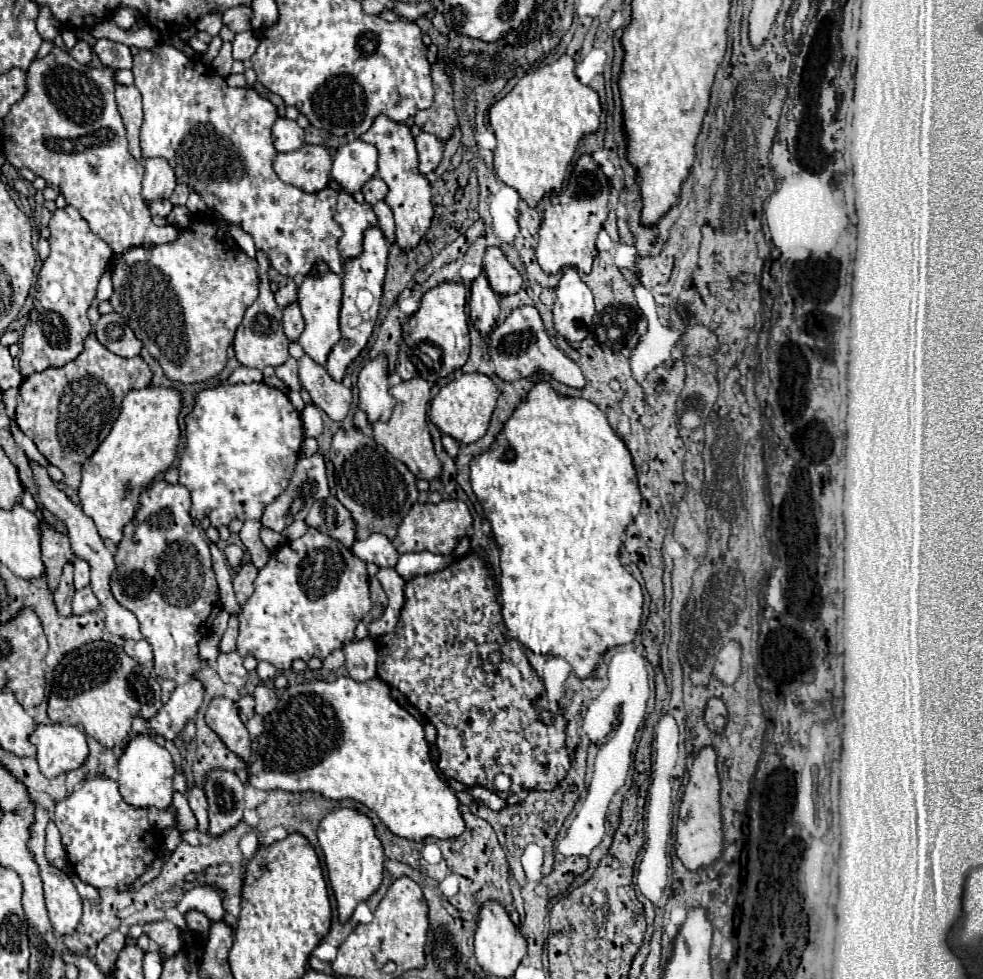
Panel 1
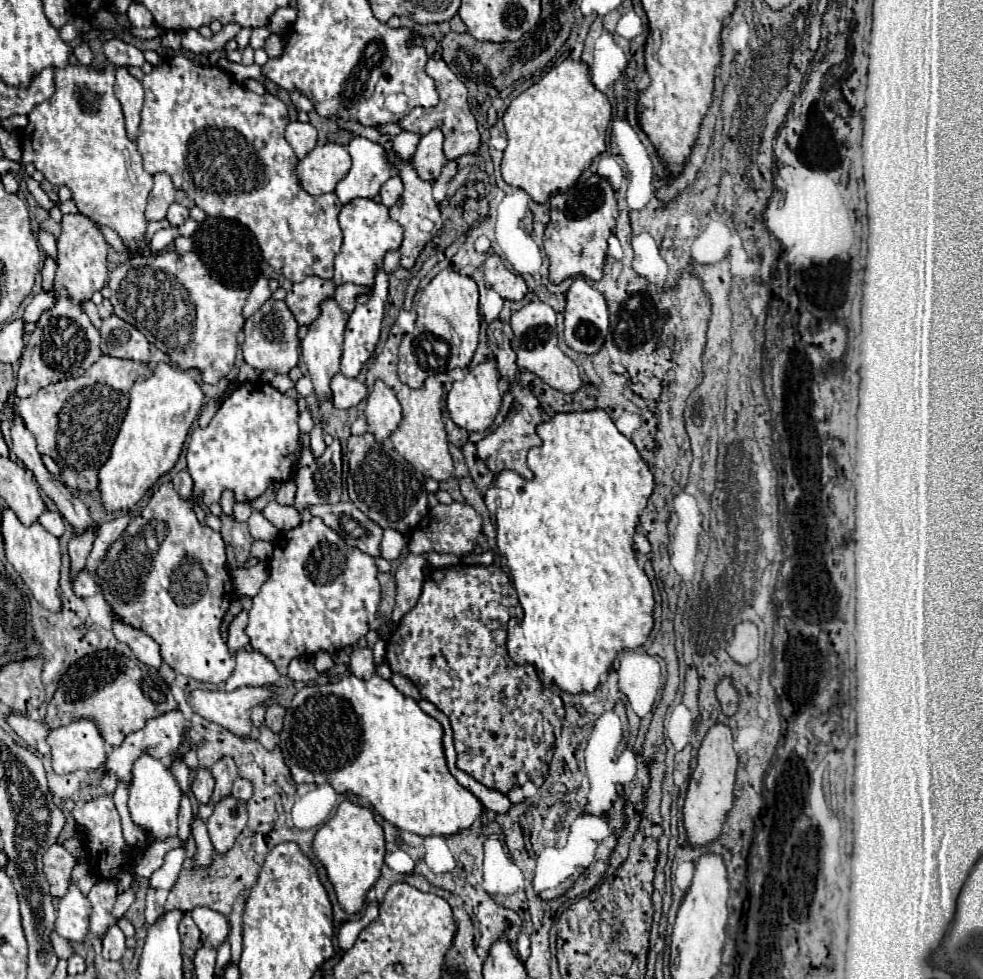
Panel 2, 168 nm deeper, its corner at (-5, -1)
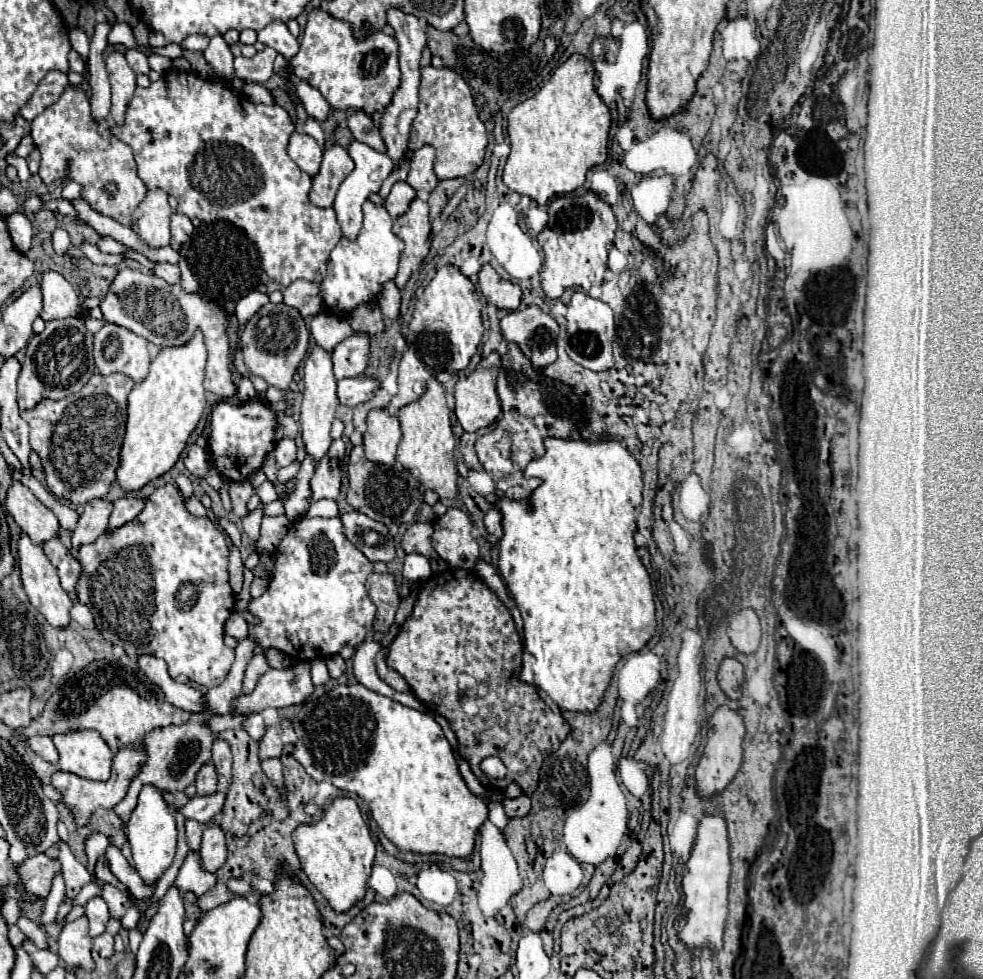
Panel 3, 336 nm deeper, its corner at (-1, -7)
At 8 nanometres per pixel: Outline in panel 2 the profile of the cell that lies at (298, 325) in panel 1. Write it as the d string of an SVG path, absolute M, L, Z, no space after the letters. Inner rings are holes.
M308 275L304 281L294 283L284 301L294 313L298 325L310 325L314 317L318 317L318 305L326 301L326 297L334 297L334 289L336 285L332 281Z

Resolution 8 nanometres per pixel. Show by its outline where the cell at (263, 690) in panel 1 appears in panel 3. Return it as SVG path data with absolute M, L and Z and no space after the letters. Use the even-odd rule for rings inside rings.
M280 725L266 727L266 733L260 739L260 759L280 757L282 747L284 747L284 743L282 743L282 727Z

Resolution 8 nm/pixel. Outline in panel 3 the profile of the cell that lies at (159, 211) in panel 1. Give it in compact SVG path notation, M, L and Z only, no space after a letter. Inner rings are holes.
M172 213L172 221L170 221L170 231L172 231L172 241L176 245L182 245L190 239L194 227L190 223L190 219L182 213Z

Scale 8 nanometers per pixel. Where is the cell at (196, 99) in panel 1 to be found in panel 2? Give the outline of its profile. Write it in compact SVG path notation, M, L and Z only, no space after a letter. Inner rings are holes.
M184 55L160 61L154 71L142 79L142 87L144 107L136 147L142 155L144 169L152 175L168 173L174 187L184 191L206 215L236 219L246 225L258 239L264 261L292 283L302 281L306 275L332 279L334 257L342 247L342 231L338 225L342 203L336 193L314 197L302 189L296 175L298 157L284 139L284 129L290 123L286 105L270 93L256 95L238 85L222 69L196 65Z

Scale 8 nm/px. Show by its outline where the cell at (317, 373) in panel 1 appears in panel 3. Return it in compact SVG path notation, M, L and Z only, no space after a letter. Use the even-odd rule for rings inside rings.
M364 377L342 379L338 381L338 399L342 405L356 407L358 403L368 401L376 387L380 387L380 383L374 379L364 379Z

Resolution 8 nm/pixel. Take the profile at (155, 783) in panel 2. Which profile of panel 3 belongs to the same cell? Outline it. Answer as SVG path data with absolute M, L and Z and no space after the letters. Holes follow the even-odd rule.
M144 785L138 795L138 805L126 823L126 837L132 847L138 875L146 883L154 883L170 867L176 853L176 821L162 791L154 785Z

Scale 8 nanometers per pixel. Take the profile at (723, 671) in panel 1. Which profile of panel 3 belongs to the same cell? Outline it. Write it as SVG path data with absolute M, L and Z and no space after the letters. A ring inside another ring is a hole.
M742 609L730 617L728 637L738 653L752 655L760 645L760 621L754 611Z

